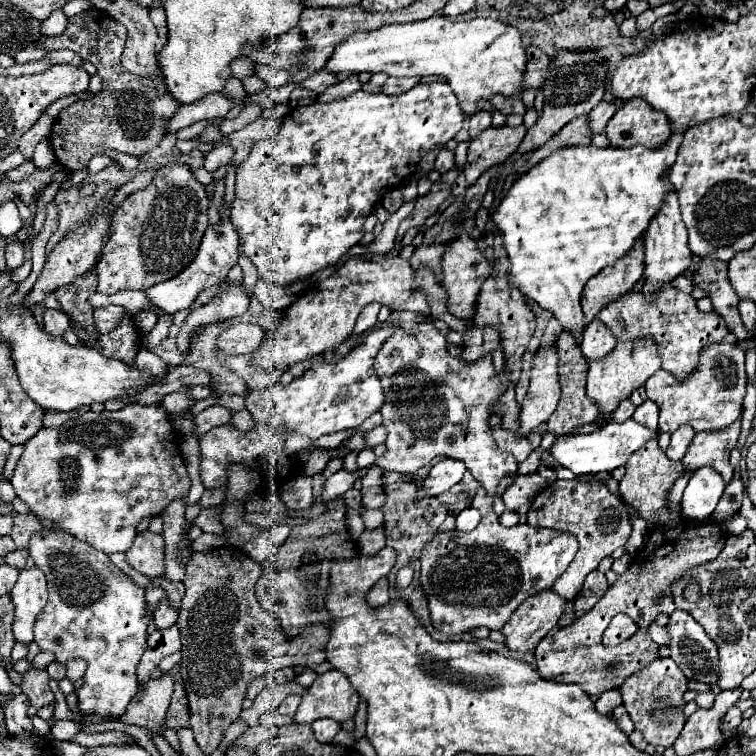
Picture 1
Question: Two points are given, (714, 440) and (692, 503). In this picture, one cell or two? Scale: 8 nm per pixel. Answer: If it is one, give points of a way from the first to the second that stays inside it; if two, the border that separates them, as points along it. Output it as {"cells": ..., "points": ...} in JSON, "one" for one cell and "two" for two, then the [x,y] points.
{"cells":"two","points":[[691,474],[697,471],[697,469],[712,467],[713,469],[715,469],[715,471],[718,471],[723,476],[726,485]]}

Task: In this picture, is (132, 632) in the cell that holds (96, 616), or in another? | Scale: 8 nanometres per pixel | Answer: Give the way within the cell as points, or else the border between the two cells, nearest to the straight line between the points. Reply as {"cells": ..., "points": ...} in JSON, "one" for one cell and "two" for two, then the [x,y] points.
{"cells":"one","points":[[128,632]]}

